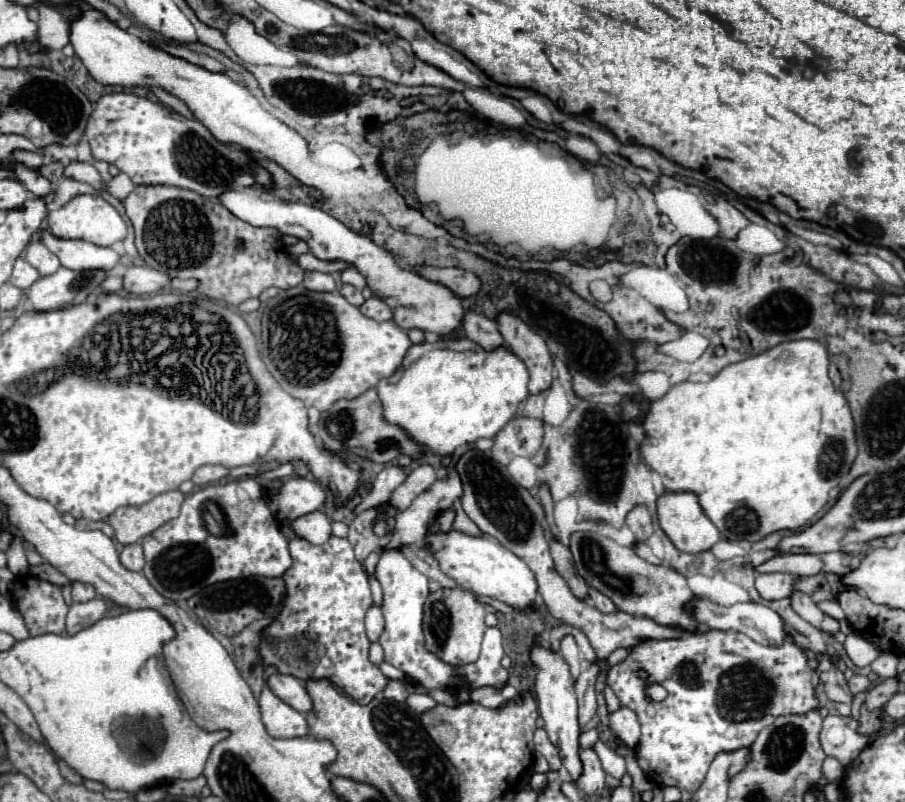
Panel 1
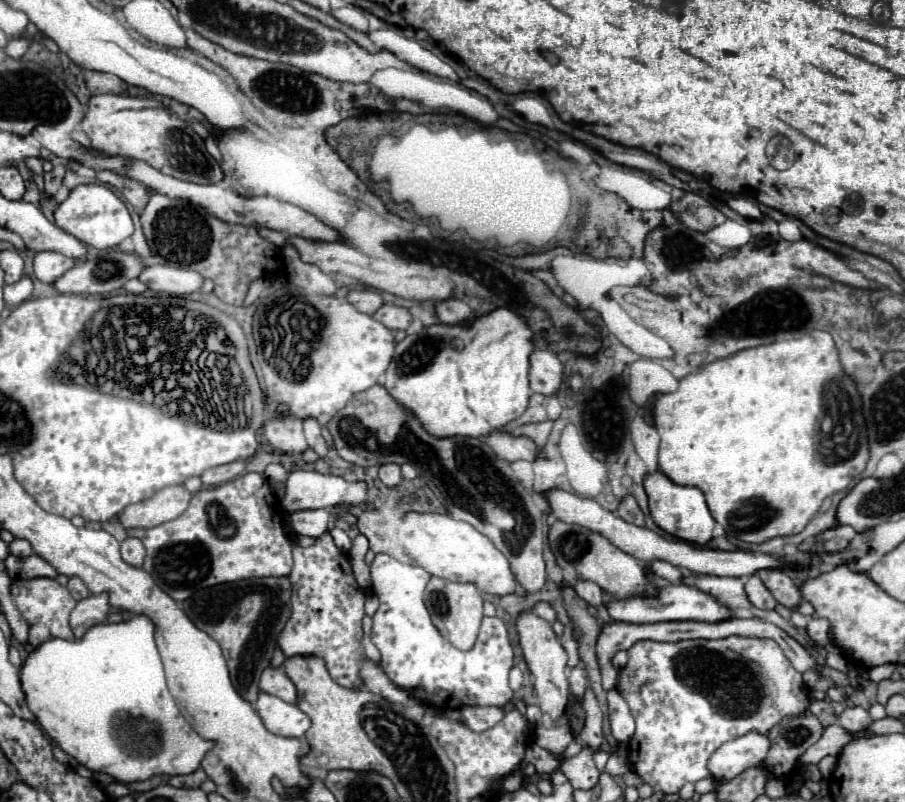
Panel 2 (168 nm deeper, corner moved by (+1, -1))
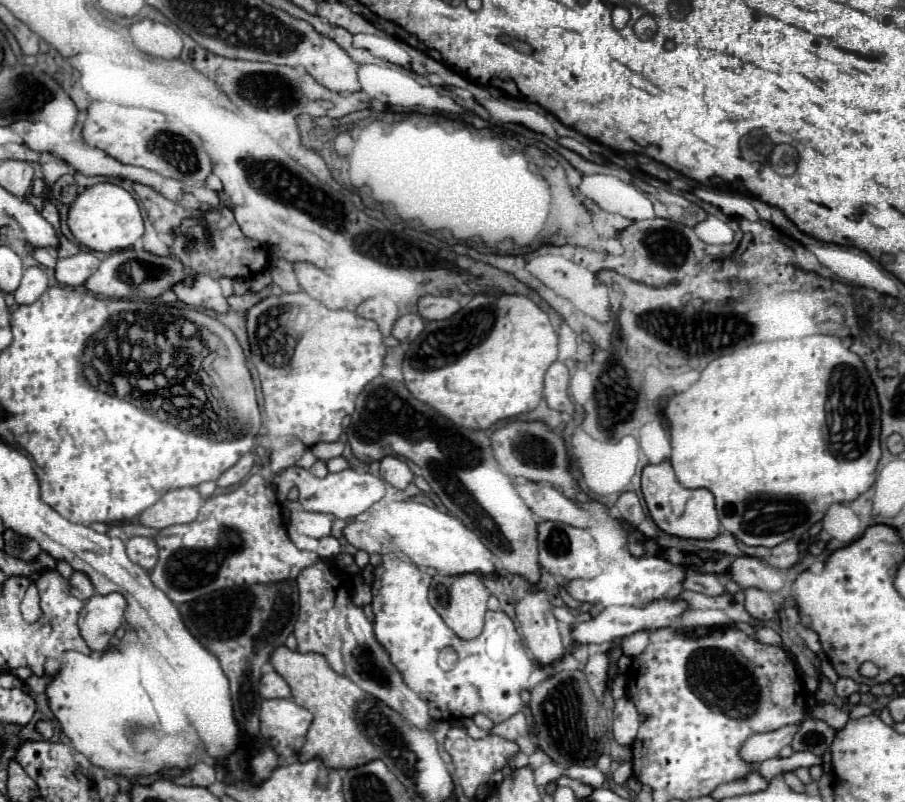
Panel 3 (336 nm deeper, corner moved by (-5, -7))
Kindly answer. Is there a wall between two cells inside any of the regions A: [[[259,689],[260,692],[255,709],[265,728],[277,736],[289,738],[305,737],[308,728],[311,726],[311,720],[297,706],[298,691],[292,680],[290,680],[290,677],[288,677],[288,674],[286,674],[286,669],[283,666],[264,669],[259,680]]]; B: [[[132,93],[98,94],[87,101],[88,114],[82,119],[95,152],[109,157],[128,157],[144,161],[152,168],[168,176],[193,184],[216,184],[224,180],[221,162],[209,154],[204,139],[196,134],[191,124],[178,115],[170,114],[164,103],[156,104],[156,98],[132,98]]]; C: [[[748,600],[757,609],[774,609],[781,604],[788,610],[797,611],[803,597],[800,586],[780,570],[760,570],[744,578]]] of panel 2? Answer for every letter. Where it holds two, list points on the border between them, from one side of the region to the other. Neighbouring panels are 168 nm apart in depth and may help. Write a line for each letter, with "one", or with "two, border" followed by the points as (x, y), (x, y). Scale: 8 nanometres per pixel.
A: two, border (260, 691), (271, 693), (290, 703), (296, 703)
B: one
C: two, border (756, 575), (767, 589), (777, 603)

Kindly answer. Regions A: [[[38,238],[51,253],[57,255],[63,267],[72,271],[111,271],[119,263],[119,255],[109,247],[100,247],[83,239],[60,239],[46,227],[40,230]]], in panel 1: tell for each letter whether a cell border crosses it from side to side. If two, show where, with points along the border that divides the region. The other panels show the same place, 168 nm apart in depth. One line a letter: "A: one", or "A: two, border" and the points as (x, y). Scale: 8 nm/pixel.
A: one

